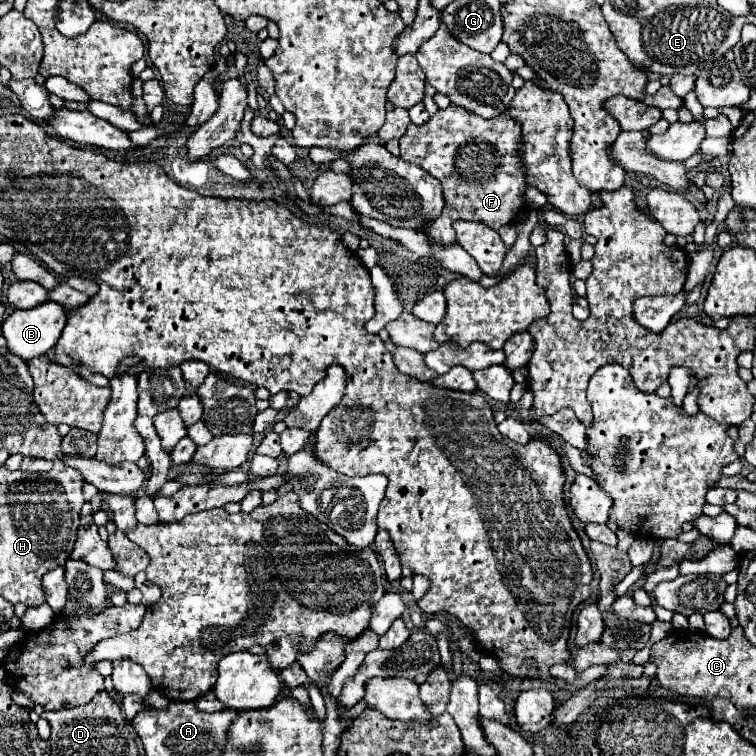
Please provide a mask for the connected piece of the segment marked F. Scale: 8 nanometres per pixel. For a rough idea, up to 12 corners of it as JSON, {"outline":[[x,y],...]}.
{"outline":[[458,105],[400,137],[400,157],[444,185],[424,233],[456,219],[514,223],[526,205],[520,123]]}

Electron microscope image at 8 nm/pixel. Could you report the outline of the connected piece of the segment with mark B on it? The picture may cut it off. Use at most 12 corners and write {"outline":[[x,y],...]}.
{"outline":[[48,299],[14,311],[2,333],[28,361],[48,353],[66,325],[66,309]]}

